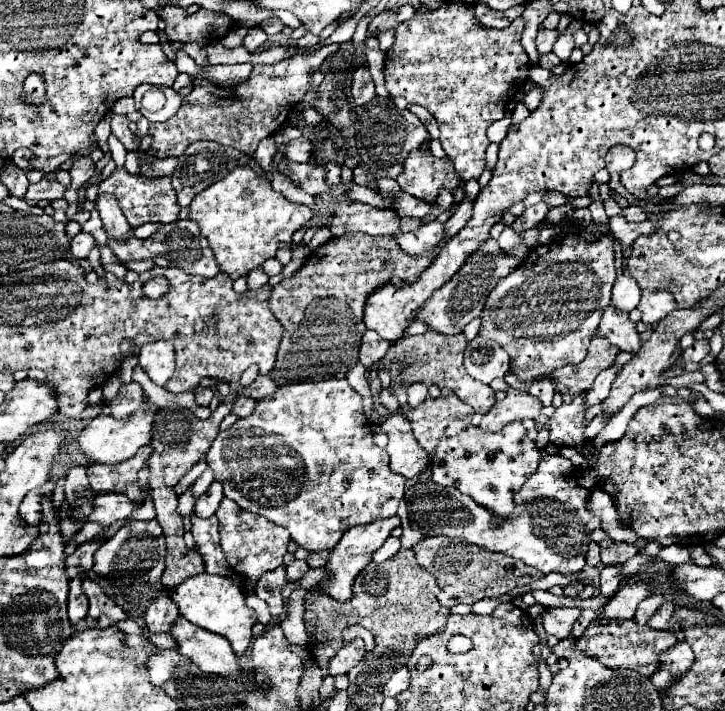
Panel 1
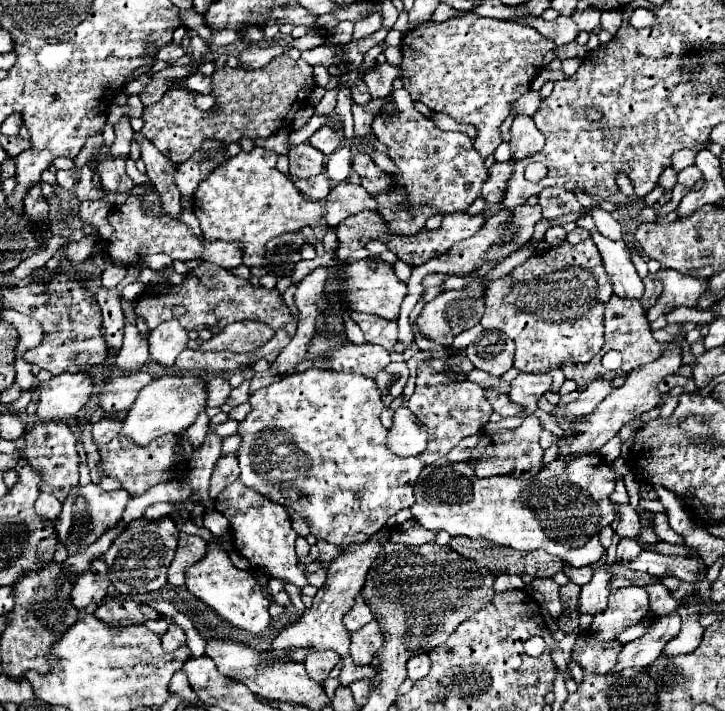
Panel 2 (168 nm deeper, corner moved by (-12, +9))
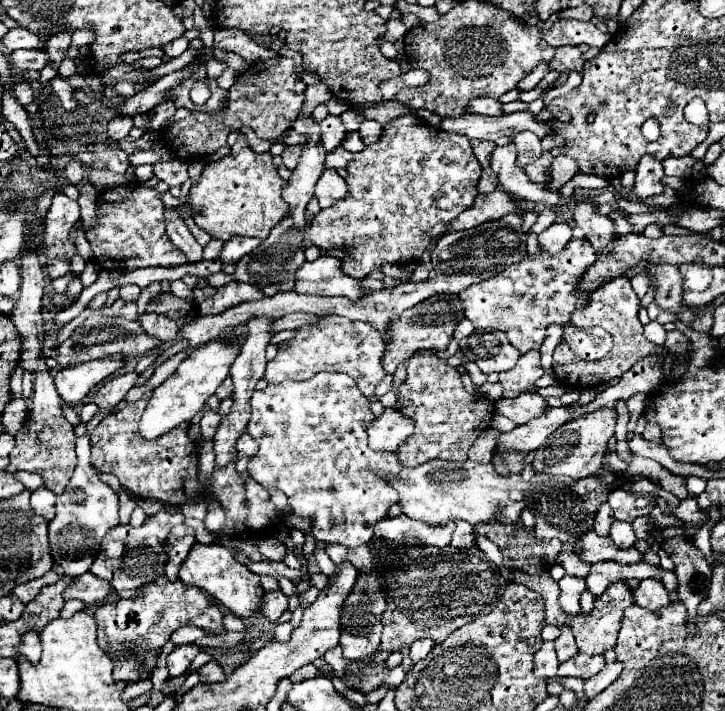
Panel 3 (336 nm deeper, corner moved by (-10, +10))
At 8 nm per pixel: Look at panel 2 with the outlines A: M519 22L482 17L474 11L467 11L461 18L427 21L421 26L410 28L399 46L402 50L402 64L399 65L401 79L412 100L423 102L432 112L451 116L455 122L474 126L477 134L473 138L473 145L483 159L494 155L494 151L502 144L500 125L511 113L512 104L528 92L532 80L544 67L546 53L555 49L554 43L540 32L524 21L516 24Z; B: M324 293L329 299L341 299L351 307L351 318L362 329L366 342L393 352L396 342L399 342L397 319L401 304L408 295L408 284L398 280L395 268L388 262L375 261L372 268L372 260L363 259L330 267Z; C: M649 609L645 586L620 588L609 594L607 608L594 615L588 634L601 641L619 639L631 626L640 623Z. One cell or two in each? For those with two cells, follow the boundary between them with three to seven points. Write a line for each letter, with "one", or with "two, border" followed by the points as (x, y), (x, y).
A: one
B: two, border (352, 311), (372, 313), (376, 316), (396, 321)
C: one

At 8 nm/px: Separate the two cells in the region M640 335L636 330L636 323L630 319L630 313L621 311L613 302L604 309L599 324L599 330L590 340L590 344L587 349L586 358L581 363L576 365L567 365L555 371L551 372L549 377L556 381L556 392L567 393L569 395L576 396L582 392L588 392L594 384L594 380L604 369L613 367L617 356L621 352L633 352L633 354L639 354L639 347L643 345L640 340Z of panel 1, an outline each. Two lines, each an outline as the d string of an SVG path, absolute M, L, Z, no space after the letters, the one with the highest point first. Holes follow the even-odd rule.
M613 302L602 312L598 332L603 339L617 345L621 352L639 354L639 347L643 345L636 323L630 319L630 313L619 310Z
M597 331L590 340L586 358L576 365L567 365L551 372L549 377L556 381L556 392L576 396L588 392L594 380L604 369L613 367L620 348L607 339L603 339Z

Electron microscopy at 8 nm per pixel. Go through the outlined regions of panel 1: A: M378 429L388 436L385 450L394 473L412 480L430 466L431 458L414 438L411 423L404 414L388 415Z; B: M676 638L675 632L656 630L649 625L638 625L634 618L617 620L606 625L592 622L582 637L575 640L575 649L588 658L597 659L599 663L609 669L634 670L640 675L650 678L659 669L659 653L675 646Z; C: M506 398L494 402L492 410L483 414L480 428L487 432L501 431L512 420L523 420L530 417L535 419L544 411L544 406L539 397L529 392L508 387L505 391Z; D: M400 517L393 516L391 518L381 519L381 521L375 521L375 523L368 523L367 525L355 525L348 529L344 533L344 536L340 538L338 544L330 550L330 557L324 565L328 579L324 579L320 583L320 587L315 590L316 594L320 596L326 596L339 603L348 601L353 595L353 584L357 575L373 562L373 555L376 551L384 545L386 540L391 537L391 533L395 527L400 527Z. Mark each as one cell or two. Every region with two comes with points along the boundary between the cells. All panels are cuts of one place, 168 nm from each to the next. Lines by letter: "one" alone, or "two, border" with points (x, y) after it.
A: one
B: one
C: one
D: one

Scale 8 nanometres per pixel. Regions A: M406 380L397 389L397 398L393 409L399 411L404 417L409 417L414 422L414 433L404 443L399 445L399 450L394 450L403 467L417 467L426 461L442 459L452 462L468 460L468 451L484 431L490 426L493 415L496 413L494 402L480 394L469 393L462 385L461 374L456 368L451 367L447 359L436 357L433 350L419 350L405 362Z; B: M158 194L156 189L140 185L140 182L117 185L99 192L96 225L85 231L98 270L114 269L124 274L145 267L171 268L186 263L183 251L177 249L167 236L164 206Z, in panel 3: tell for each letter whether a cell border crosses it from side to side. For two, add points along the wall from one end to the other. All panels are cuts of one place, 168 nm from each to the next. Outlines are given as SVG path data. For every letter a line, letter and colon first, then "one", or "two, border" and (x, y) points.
A: one
B: one

